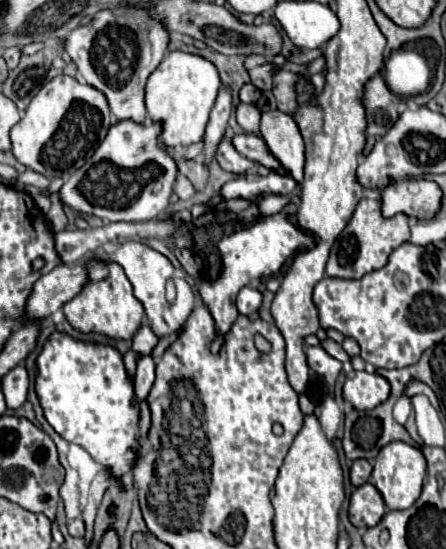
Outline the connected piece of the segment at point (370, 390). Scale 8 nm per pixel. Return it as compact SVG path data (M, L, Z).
M350 369L346 373L344 383L344 399L350 401L356 409L374 409L380 403L384 403L390 395L390 385L384 377L377 373L370 375L366 371Z

